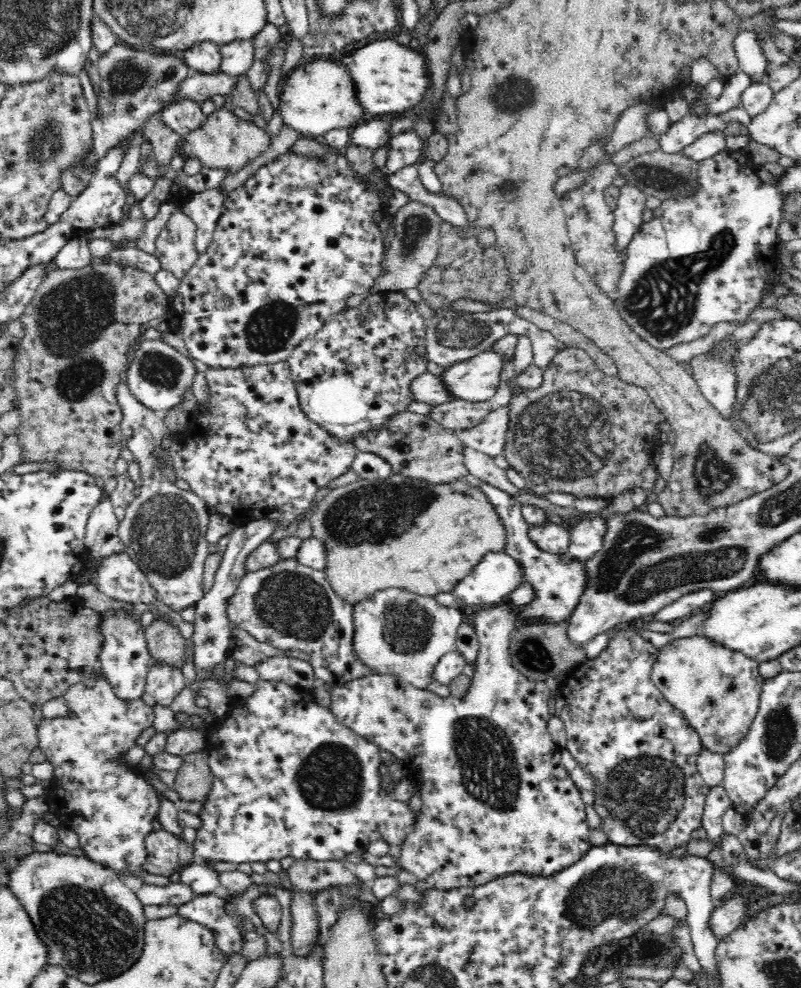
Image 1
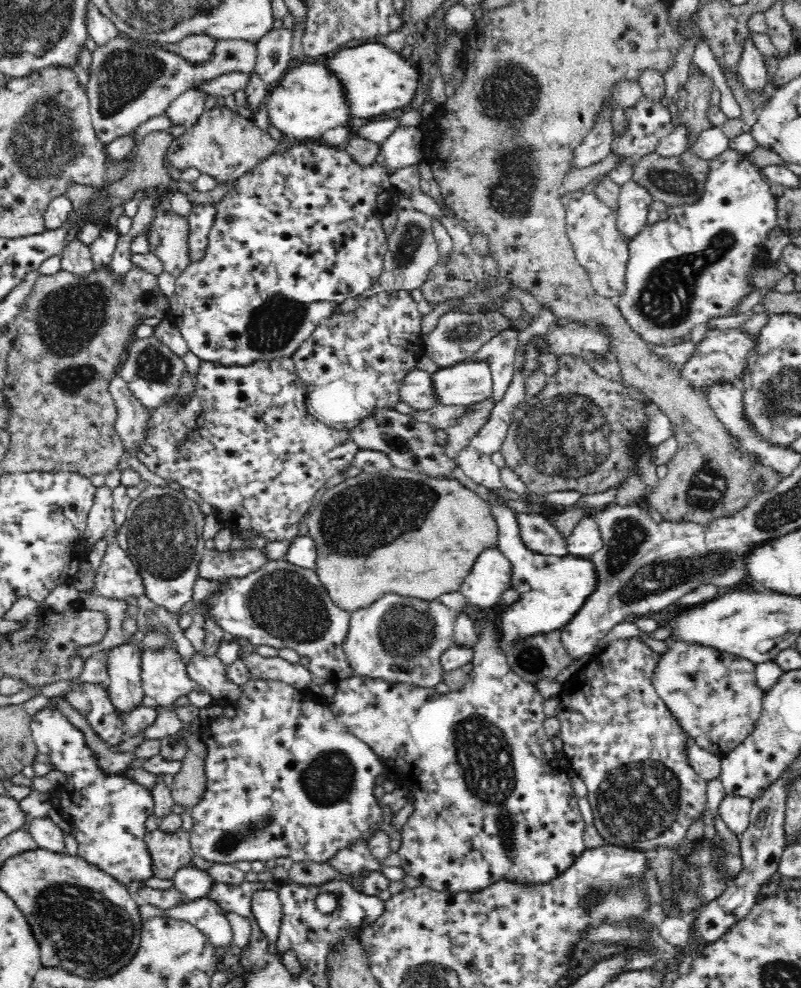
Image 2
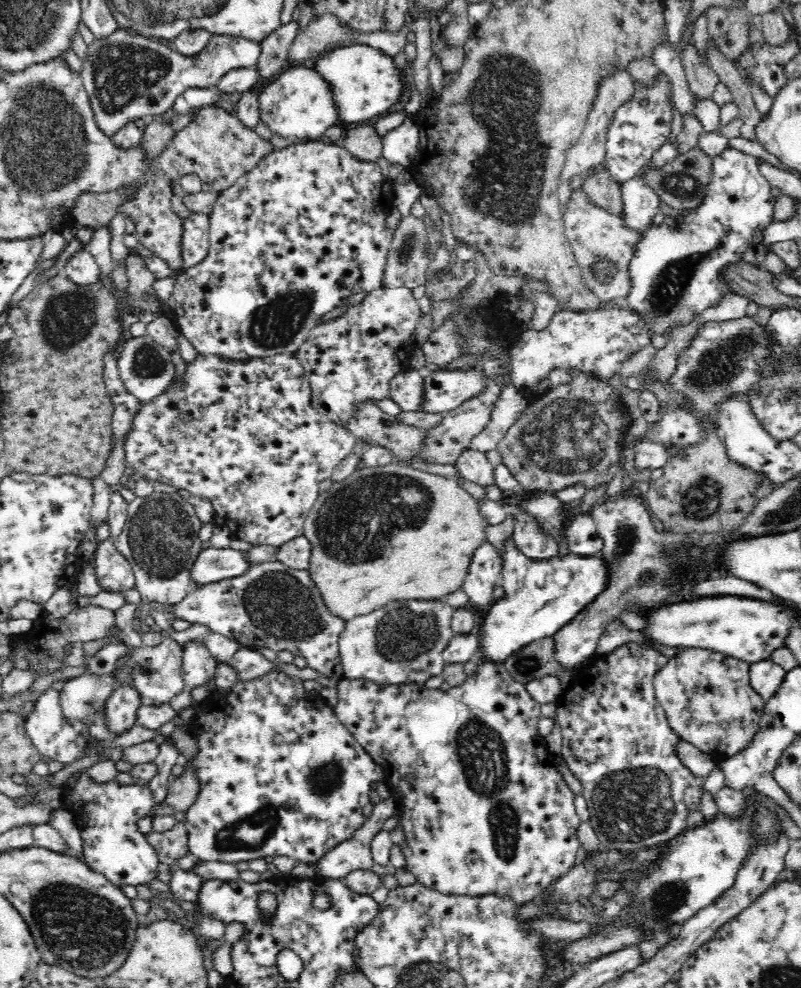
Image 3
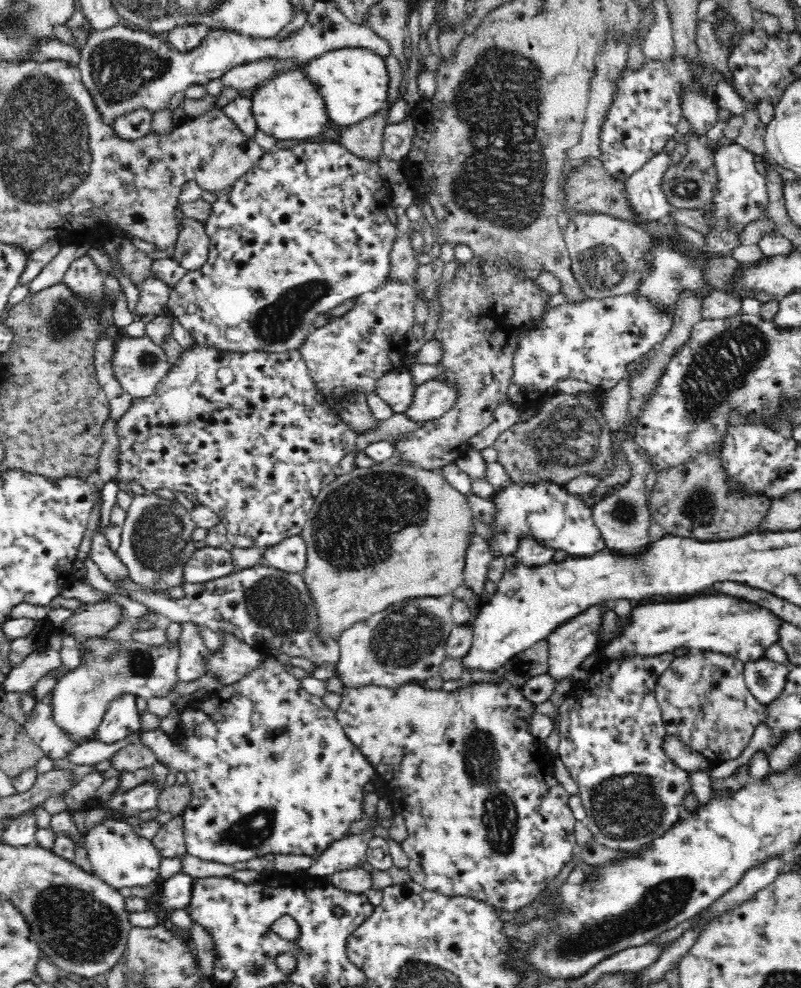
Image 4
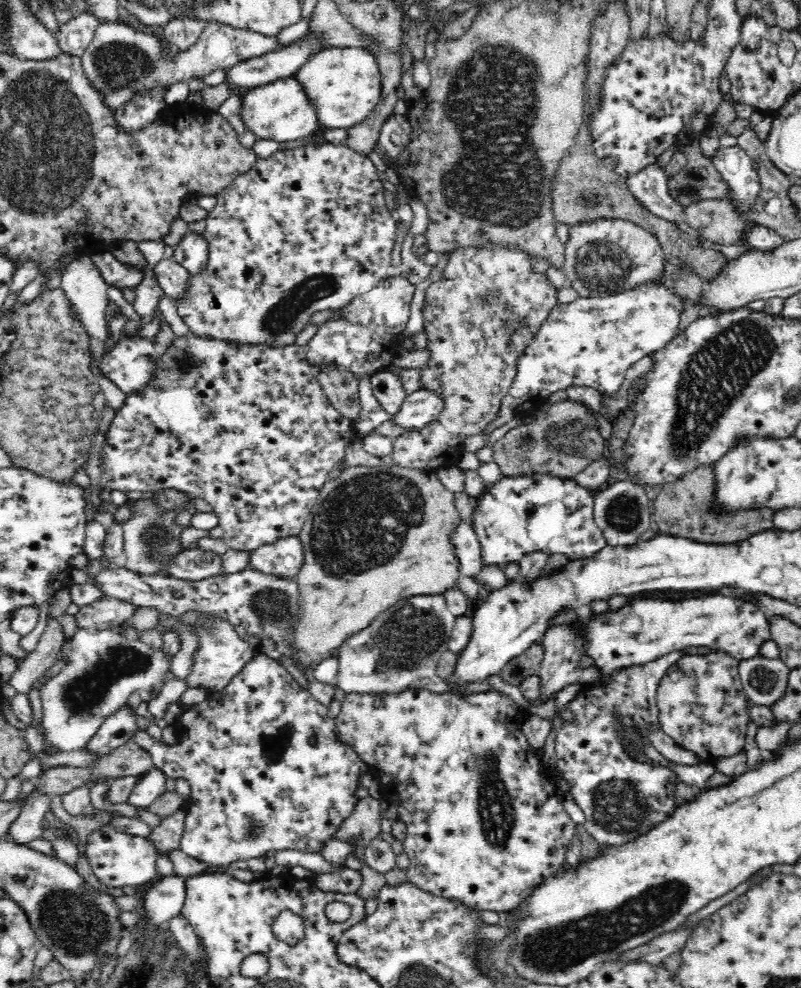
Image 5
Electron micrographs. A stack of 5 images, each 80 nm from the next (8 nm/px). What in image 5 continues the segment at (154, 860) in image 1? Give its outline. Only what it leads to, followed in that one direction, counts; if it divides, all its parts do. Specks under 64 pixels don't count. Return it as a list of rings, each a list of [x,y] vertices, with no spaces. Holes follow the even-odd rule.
[[[185,806],[178,812],[164,817],[160,824],[153,828],[149,839],[156,850],[163,854],[170,854],[174,850],[181,850],[181,840],[184,832]]]

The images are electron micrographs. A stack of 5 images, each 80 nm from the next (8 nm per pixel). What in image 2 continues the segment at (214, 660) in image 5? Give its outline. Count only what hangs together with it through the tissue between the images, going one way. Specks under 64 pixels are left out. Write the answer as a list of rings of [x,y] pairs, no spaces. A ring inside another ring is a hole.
[[[254,655],[242,658],[246,664],[251,679],[276,680],[293,686],[296,689],[304,689],[313,685],[312,673],[304,664],[294,664],[277,656]]]

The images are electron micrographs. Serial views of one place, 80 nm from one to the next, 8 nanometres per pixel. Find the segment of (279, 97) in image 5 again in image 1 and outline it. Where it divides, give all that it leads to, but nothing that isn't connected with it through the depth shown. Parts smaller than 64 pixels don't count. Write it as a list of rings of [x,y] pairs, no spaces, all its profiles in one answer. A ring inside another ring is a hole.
[[[303,60],[282,81],[281,90],[284,124],[304,136],[321,139],[330,130],[348,128],[369,116],[359,98],[354,77],[341,60]]]

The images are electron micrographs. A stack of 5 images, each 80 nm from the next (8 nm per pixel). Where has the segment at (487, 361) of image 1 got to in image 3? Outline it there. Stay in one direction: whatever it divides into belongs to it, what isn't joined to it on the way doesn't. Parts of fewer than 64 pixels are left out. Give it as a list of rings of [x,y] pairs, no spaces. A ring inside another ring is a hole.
[[[462,367],[455,370],[436,370],[424,378],[424,408],[420,411],[448,412],[484,394],[484,369]]]

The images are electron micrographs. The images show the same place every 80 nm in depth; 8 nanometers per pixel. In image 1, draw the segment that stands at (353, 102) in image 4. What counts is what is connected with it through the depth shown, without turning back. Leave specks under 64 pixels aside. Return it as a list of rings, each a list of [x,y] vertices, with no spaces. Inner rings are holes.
[[[395,38],[376,40],[362,48],[346,54],[341,62],[350,69],[354,77],[359,98],[369,116],[378,114],[398,115],[399,112],[418,106],[426,92],[433,86],[432,73],[420,50],[401,44]]]

